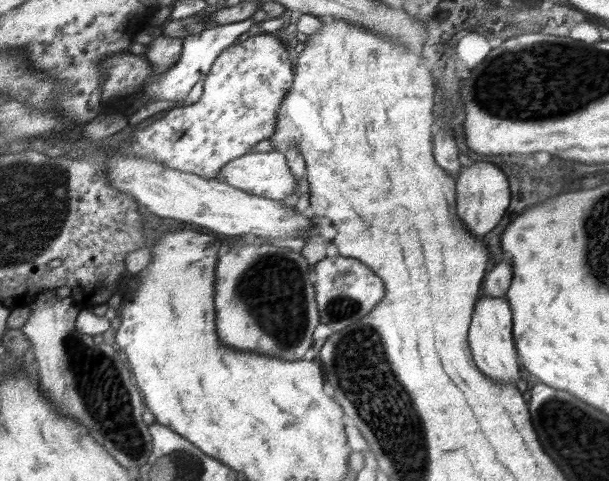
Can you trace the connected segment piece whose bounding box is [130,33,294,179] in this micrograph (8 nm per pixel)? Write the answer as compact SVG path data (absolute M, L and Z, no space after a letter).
M263 33L222 50L206 73L200 100L176 105L164 117L135 132L130 150L138 158L154 160L166 168L217 179L220 168L276 132L278 108L294 78L286 49L276 34Z

